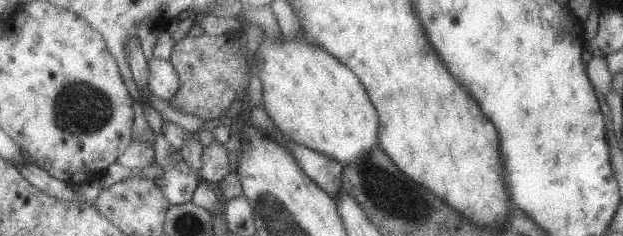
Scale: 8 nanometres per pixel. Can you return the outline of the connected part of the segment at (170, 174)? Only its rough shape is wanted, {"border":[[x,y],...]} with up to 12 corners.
{"border":[[172,148],[180,164],[164,168],[164,187],[173,205],[194,200],[201,173]]}

